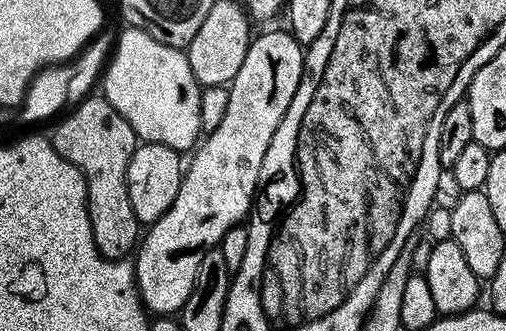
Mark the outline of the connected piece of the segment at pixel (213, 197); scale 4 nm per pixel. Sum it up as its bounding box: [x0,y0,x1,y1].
[133,28,304,314]

